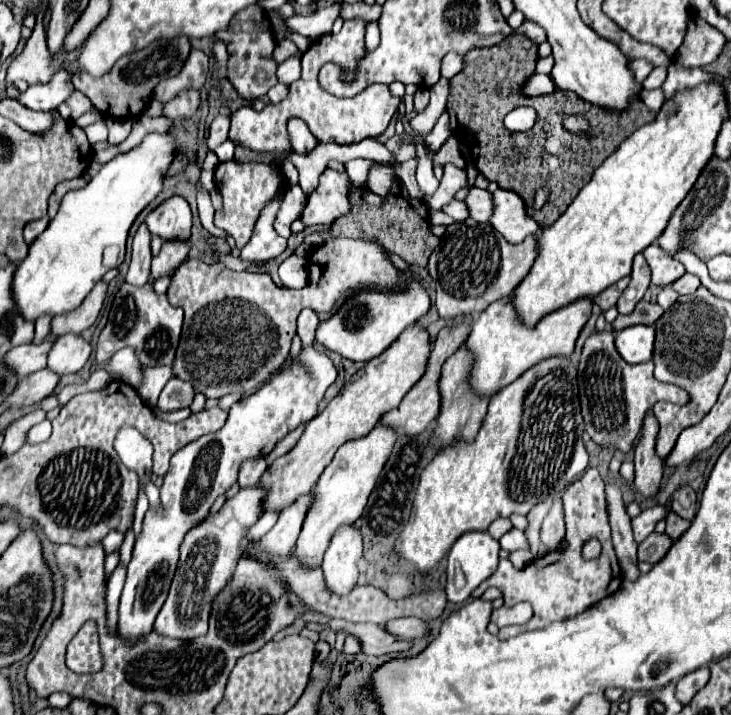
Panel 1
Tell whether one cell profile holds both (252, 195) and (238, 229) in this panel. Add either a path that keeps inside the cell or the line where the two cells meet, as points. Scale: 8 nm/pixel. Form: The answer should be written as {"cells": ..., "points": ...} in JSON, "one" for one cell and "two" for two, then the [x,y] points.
{"cells":"one","points":[[246,210]]}

